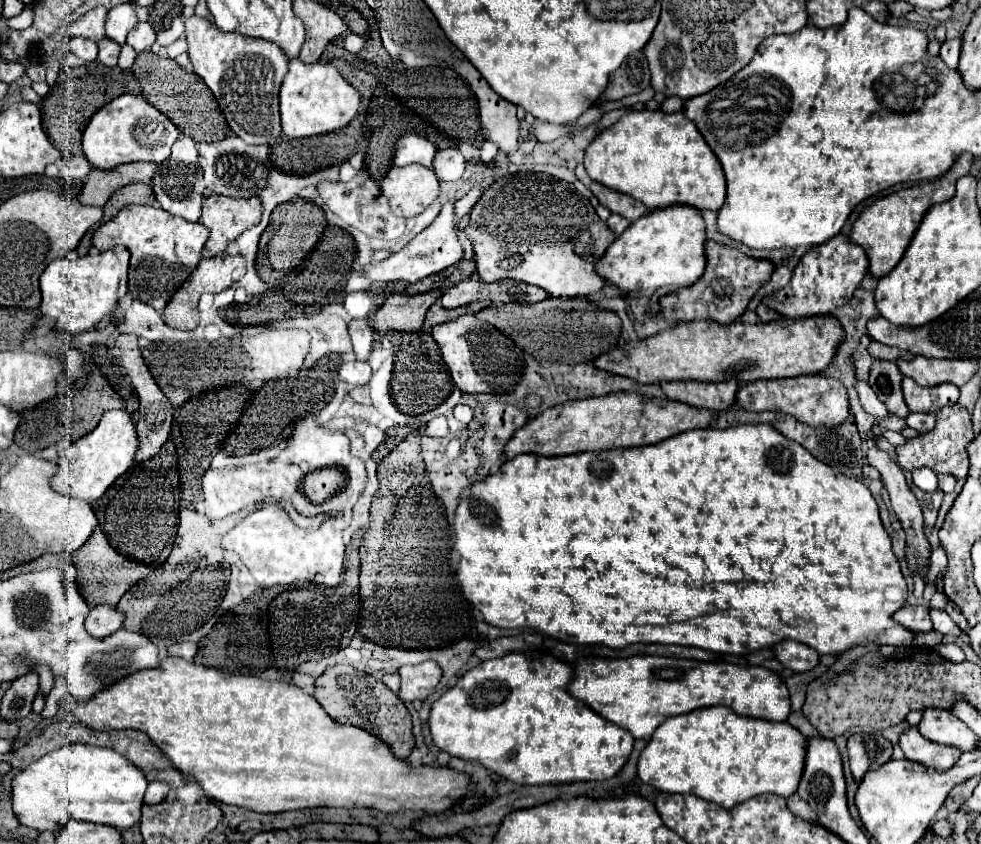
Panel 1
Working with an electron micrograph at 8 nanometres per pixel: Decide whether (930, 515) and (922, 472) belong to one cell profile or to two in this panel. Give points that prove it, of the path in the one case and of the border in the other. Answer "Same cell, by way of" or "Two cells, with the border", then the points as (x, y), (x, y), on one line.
Two cells, with the border (914, 484), (925, 491), (936, 491), (938, 488)

